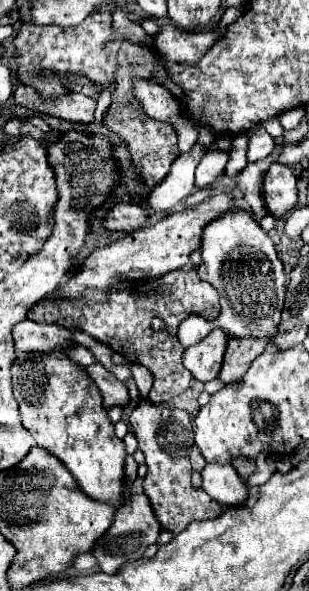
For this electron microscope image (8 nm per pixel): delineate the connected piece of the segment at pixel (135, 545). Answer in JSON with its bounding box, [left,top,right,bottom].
[90,493,162,573]

